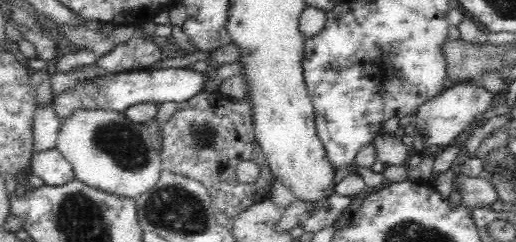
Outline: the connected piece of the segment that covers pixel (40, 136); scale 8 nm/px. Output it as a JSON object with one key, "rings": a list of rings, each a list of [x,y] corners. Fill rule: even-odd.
{"rings":[[[37,107],[33,117],[34,152],[56,147],[60,123],[53,107]]]}

